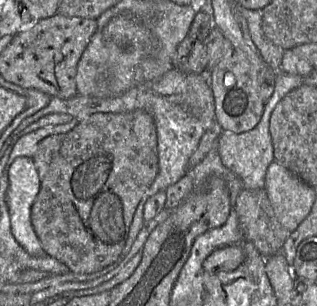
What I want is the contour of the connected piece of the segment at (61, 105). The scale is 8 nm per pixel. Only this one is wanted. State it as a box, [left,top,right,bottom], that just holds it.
[20,69,216,239]

